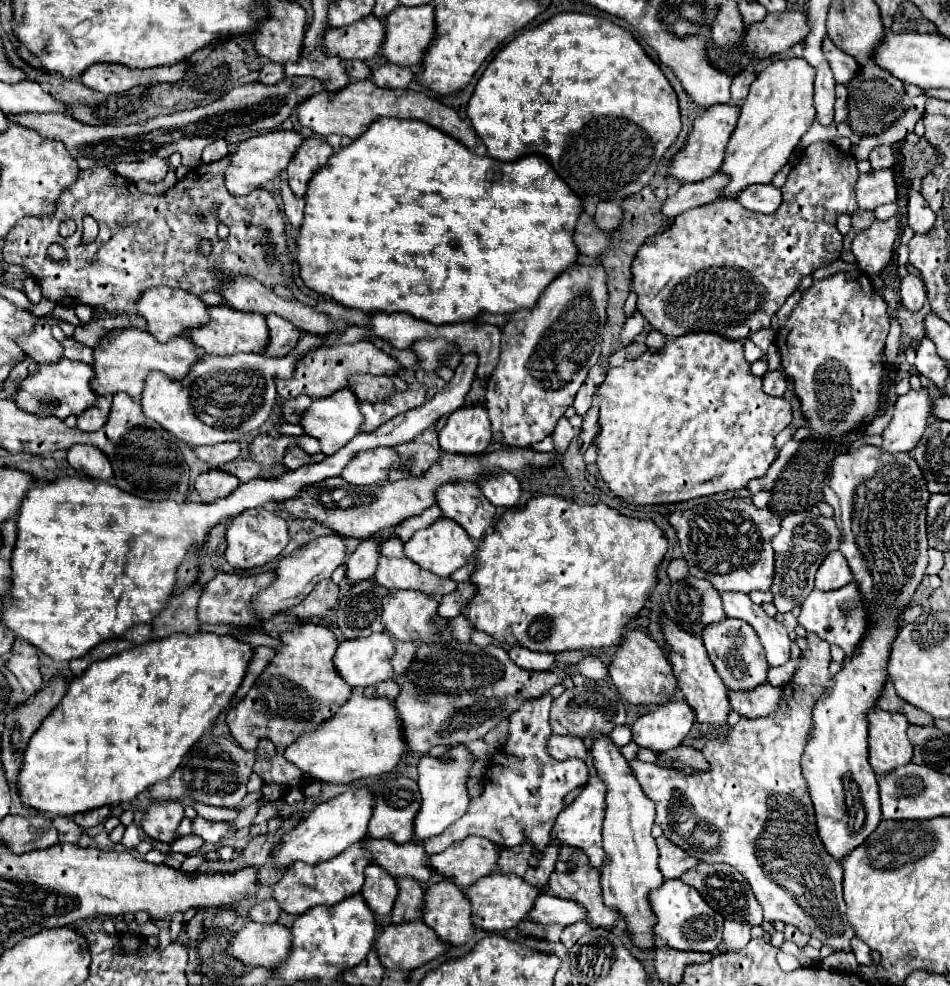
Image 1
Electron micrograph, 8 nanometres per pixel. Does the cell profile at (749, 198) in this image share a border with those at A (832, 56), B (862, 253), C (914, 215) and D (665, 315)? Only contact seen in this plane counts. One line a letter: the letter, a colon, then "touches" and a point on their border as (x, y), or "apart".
A: apart
B: apart
C: apart
D: touches (761, 212)

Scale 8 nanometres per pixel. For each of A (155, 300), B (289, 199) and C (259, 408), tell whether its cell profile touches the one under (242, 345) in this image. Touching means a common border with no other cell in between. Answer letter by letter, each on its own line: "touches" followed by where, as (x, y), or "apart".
A: touches (201, 324)
B: apart
C: touches (231, 354)

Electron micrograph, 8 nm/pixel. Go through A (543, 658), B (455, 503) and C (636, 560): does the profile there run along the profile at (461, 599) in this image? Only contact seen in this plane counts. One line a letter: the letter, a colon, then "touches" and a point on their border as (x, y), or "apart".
A: apart
B: apart
C: touches (472, 597)

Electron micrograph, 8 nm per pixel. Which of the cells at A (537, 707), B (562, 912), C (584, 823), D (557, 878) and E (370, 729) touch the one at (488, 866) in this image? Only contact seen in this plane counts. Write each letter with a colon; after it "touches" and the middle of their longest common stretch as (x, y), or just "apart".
A: touches (466, 837)
B: apart
C: apart
D: apart
E: apart

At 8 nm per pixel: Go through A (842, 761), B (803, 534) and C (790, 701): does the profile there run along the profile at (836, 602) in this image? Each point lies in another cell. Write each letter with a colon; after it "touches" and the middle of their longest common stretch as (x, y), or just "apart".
A: touches (868, 614)
B: touches (806, 597)
C: touches (819, 637)

